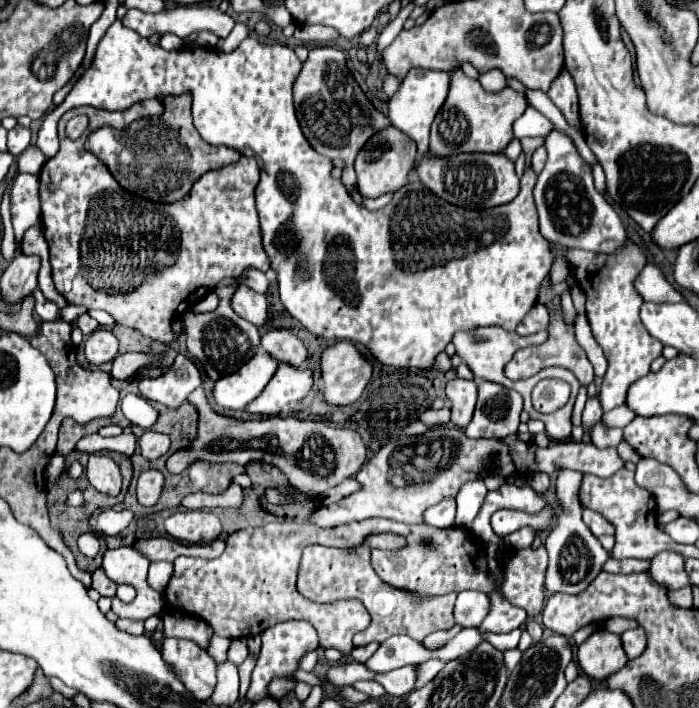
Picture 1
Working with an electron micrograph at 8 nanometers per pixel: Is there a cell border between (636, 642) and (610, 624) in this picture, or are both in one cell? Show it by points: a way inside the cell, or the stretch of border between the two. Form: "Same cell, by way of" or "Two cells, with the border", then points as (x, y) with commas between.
Two cells, with the border (620, 635), (626, 632), (626, 630), (634, 630), (634, 628), (639, 627)

